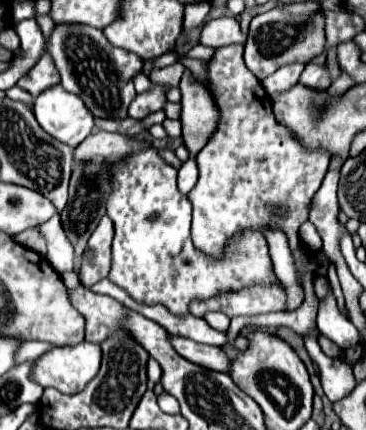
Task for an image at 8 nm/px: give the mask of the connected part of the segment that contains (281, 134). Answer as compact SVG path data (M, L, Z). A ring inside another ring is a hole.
M242 45L216 49L208 61L208 89L220 109L220 125L206 147L196 155L200 179L188 193L194 207L192 241L202 253L214 259L224 257L228 241L242 231L264 231L264 227L280 229L288 237L288 245L296 263L296 277L302 283L304 273L316 273L318 261L298 239L298 221L308 219L308 209L318 191L330 163L328 151L306 149L288 127L280 125L272 113L272 103L242 59ZM286 203L290 215L274 219L270 207Z

